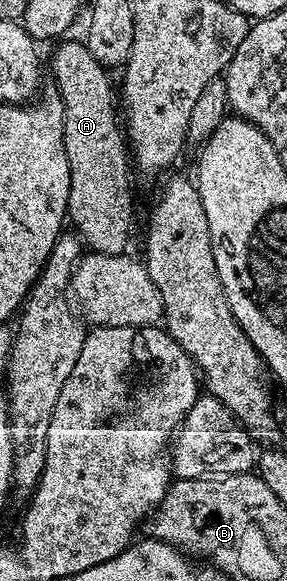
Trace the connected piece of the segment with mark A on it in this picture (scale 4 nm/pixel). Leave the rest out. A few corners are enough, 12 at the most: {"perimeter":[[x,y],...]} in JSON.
{"perimeter":[[81,39],[50,60],[62,100],[66,214],[90,252],[134,224],[111,73]]}

